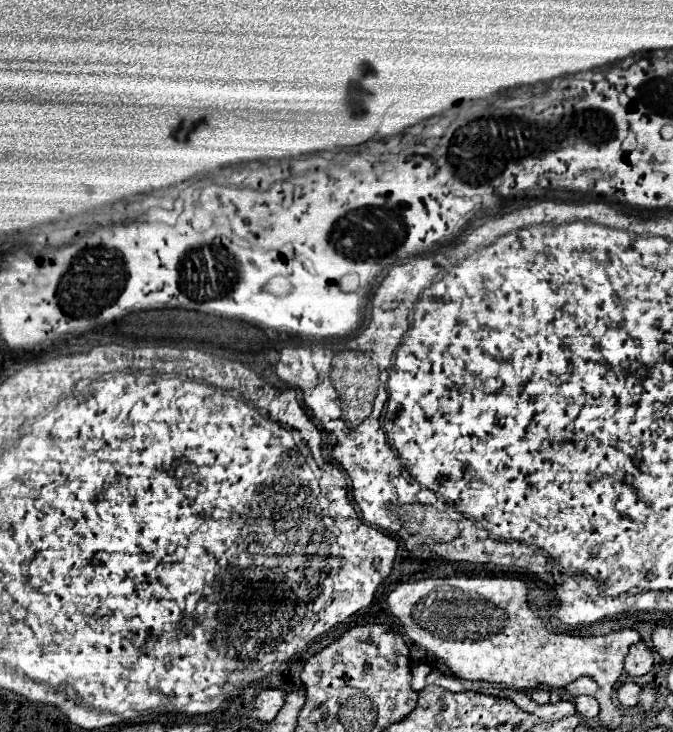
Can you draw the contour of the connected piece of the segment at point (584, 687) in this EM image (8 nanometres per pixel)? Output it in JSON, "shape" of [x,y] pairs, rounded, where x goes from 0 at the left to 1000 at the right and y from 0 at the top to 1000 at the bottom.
{"shape":[[[859,925],[853,933],[847,933],[841,939],[841,947],[856,952],[856,949],[886,949],[889,944],[889,936],[883,928],[874,928],[874,925]]]}

